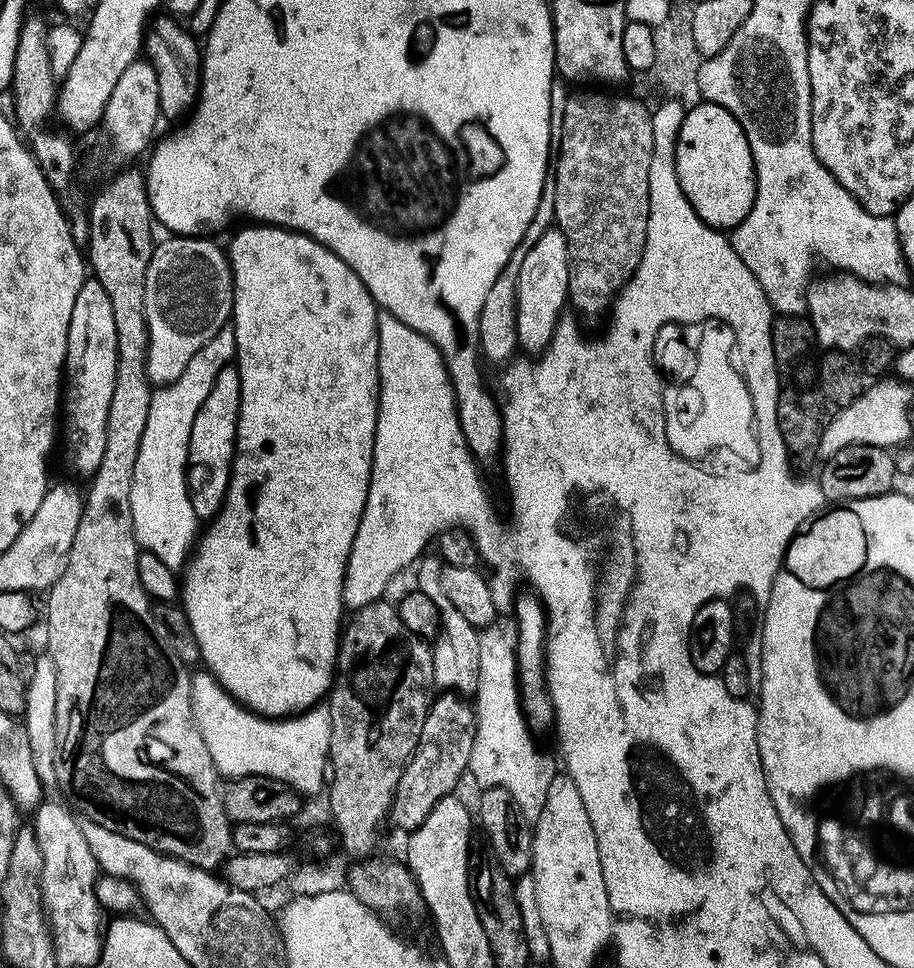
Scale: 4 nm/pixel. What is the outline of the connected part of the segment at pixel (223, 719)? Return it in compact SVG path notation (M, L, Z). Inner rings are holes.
M202 670L191 673L191 704L193 718L200 729L206 748L214 760L217 772L235 778L238 776L266 775L284 780L302 796L319 792L322 782L326 780L328 770L328 752L330 726L332 722L327 709L311 708L294 717L263 717L244 708L235 697L229 695L211 671Z

